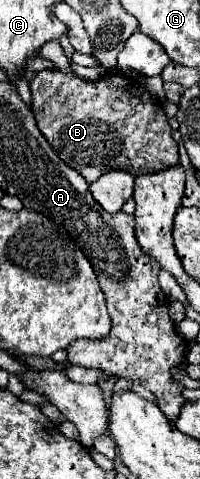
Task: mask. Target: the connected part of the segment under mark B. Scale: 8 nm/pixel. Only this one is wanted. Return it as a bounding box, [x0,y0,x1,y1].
[30,71,180,183]

